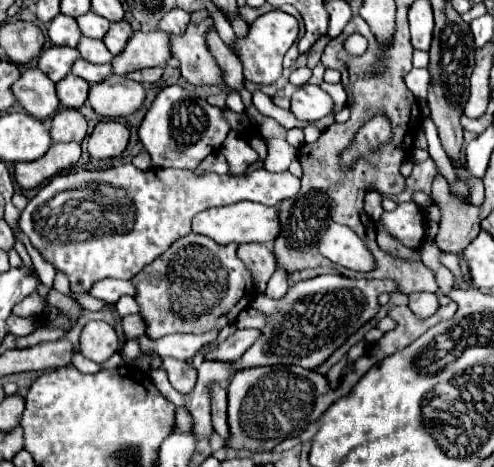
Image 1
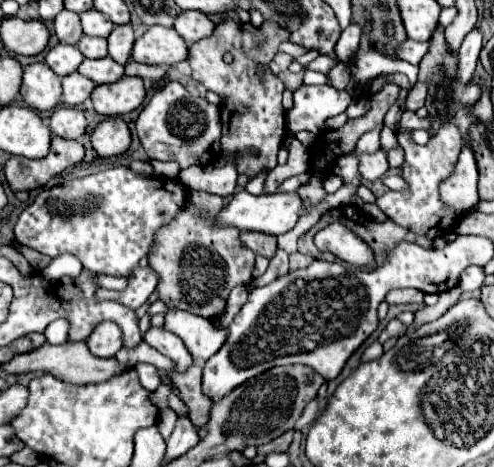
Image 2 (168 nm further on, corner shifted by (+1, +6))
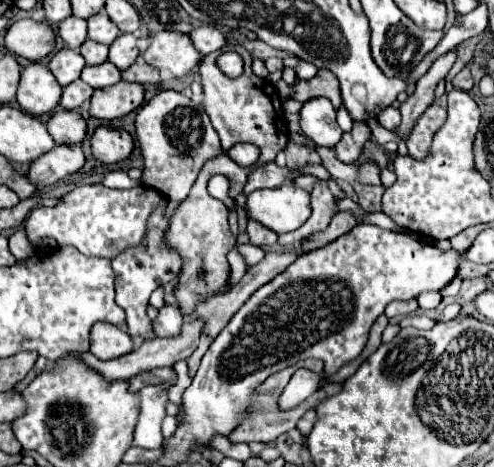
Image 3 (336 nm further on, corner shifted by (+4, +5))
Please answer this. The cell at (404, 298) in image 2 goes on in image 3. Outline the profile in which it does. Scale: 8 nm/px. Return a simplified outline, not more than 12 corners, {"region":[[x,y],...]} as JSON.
{"region":[[391,301],[387,317],[405,317],[417,311],[417,301]]}

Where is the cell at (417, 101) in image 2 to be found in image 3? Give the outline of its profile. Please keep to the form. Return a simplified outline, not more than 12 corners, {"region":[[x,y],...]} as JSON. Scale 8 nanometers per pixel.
{"region":[[467,64],[452,80],[454,86],[464,91],[473,87],[470,68]]}

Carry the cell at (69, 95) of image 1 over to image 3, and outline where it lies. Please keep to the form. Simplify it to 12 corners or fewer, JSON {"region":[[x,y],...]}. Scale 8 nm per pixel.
{"region":[[81,79],[63,87],[61,107],[77,109],[89,101],[93,87]]}

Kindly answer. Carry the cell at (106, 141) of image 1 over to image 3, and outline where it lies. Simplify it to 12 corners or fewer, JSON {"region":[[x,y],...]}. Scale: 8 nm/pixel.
{"region":[[101,125],[91,137],[97,161],[111,165],[129,157],[133,137]]}

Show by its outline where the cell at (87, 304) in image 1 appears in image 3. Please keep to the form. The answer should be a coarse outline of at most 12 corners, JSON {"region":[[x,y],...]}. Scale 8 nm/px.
{"region":[[163,207],[151,215],[145,247],[113,259],[117,305],[129,335],[155,339],[147,303],[179,275],[163,245]]}

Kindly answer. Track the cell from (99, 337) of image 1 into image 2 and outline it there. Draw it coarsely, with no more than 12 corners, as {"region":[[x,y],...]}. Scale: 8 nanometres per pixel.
{"region":[[100,322],[86,344],[94,356],[110,358],[122,348],[114,322]]}

